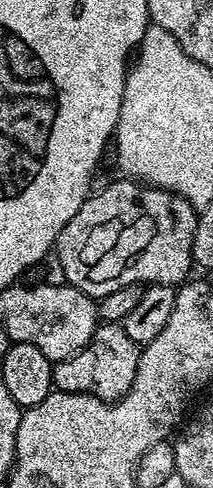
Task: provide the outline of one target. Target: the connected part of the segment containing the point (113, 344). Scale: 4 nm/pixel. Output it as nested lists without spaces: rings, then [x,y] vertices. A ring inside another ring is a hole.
[[[103,323],[96,327],[89,345],[85,345],[73,357],[62,359],[52,366],[51,382],[60,391],[86,391],[98,399],[114,401],[129,393],[133,377],[137,377],[140,350],[140,344],[131,340],[122,325]]]

